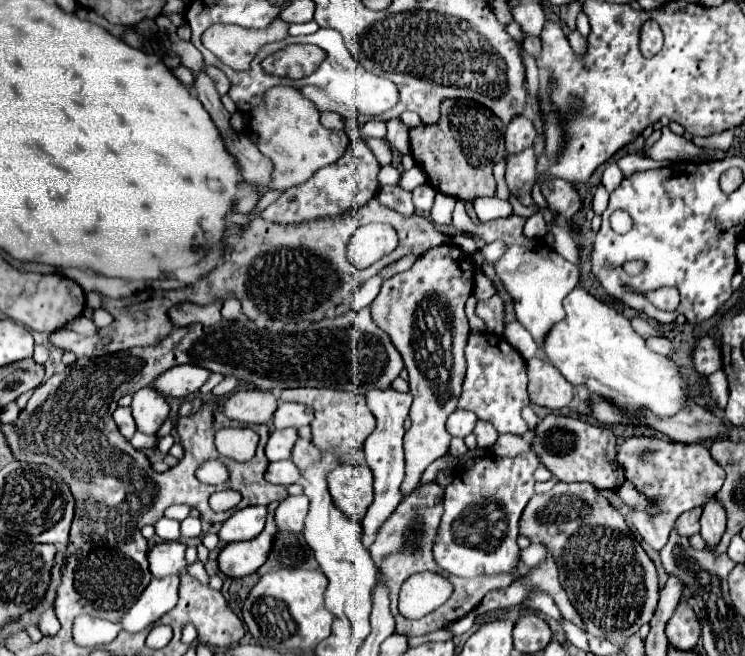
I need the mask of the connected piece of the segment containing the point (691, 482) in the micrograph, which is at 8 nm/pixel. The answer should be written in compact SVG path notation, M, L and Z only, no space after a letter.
M629 436L617 446L617 464L623 468L625 478L635 486L635 490L659 508L657 514L631 518L633 526L653 550L661 550L667 544L673 522L679 514L701 506L703 500L717 494L725 482L725 470L721 470L721 466L713 462L709 450L697 442L681 444L657 436Z

